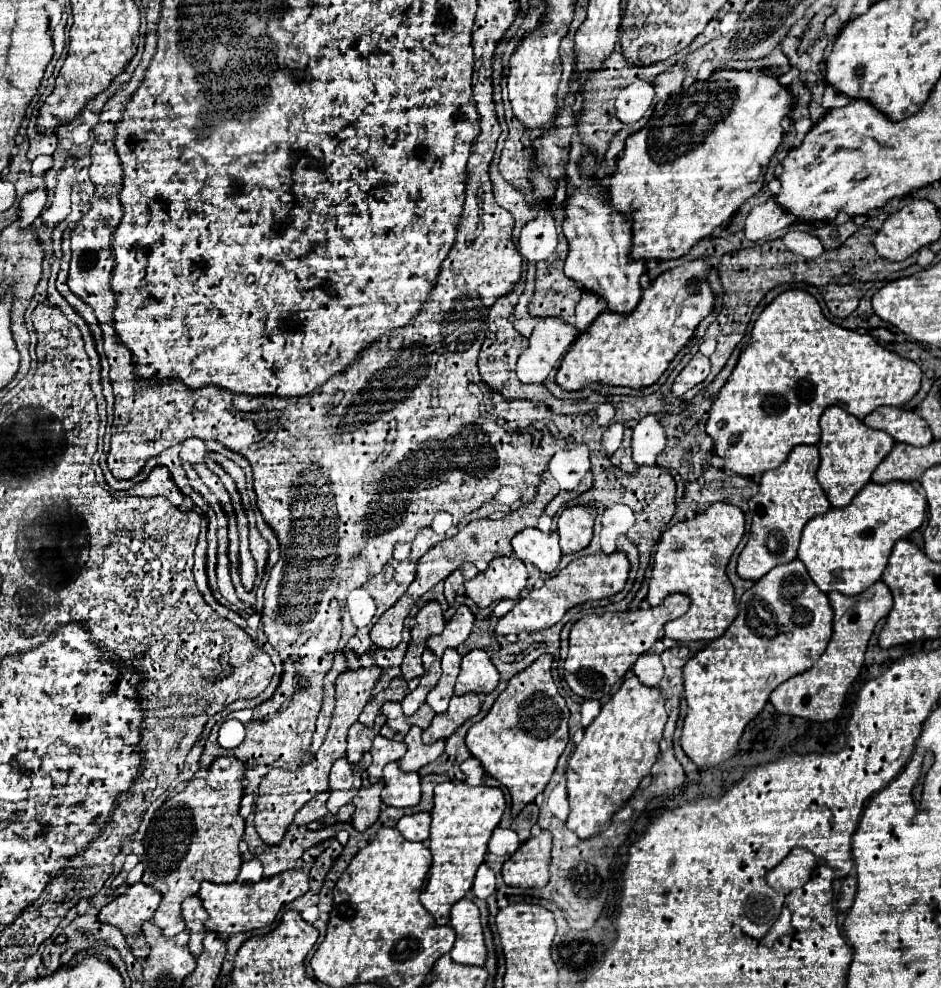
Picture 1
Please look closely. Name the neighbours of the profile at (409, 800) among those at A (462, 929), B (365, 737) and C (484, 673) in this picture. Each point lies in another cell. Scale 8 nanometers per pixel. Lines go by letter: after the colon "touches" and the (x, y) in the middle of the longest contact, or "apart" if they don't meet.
A: apart
B: apart
C: apart

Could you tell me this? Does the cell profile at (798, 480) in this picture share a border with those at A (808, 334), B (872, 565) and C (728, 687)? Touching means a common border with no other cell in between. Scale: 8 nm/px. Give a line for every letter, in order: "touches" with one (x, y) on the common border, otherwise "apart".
A: touches (788, 455)
B: touches (804, 526)
C: touches (774, 567)

